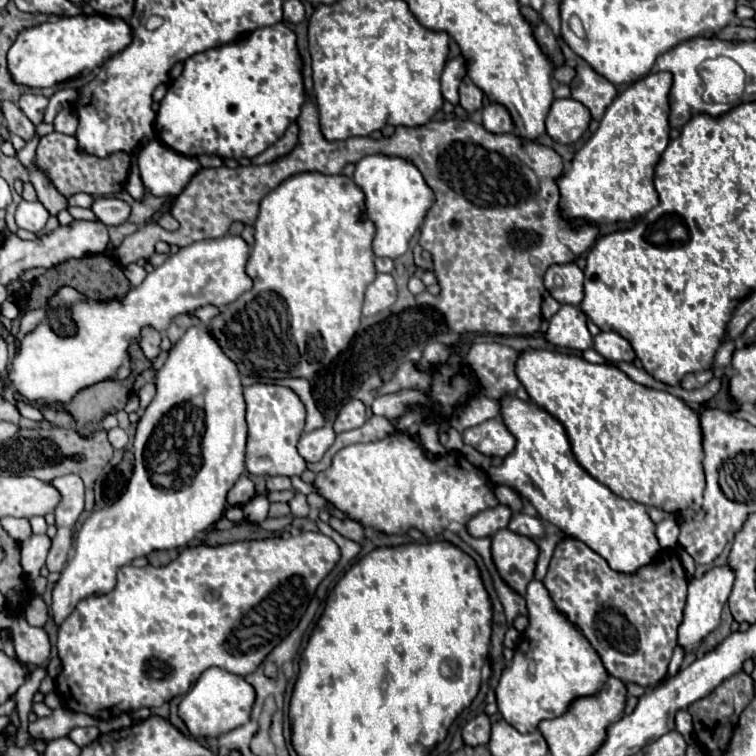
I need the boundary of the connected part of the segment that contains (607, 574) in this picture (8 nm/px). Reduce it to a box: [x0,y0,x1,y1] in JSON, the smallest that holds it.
[543,538,687,688]

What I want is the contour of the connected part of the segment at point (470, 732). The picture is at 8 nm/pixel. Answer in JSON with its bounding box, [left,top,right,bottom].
[463,714,491,746]

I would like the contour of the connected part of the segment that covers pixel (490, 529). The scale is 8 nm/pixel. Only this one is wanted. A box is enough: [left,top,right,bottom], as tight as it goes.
[467,504,511,536]

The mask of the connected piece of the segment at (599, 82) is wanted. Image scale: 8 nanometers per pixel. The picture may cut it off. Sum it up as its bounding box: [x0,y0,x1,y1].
[571,66,617,120]

